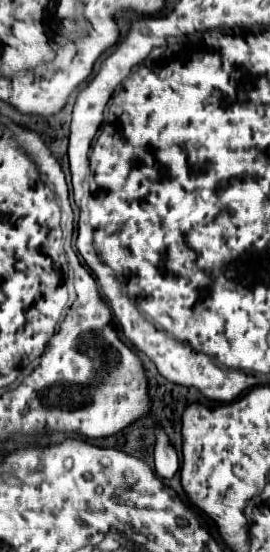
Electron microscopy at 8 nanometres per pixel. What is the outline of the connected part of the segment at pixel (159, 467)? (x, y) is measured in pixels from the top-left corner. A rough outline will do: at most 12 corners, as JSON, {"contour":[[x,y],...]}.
{"contour":[[156,430],[156,474],[172,478],[178,452],[168,434]]}

